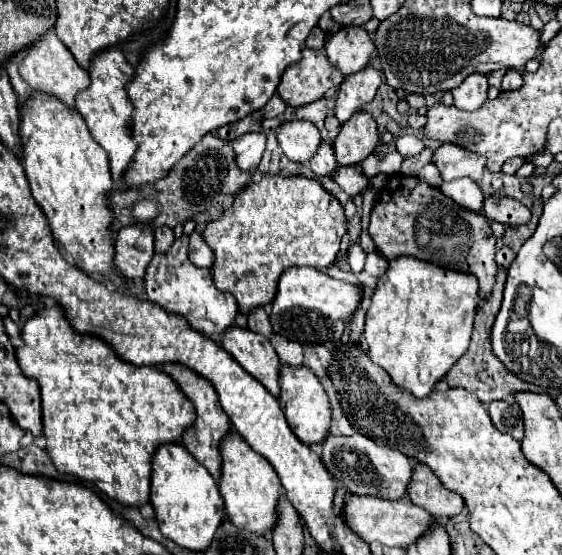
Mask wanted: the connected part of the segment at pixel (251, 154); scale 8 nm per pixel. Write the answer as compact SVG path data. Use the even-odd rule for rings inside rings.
M258 131L258 133L246 133L238 139L232 141L232 149L234 149L234 159L238 169L242 169L244 173L254 173L258 169L258 163L262 159L266 147L266 137Z

